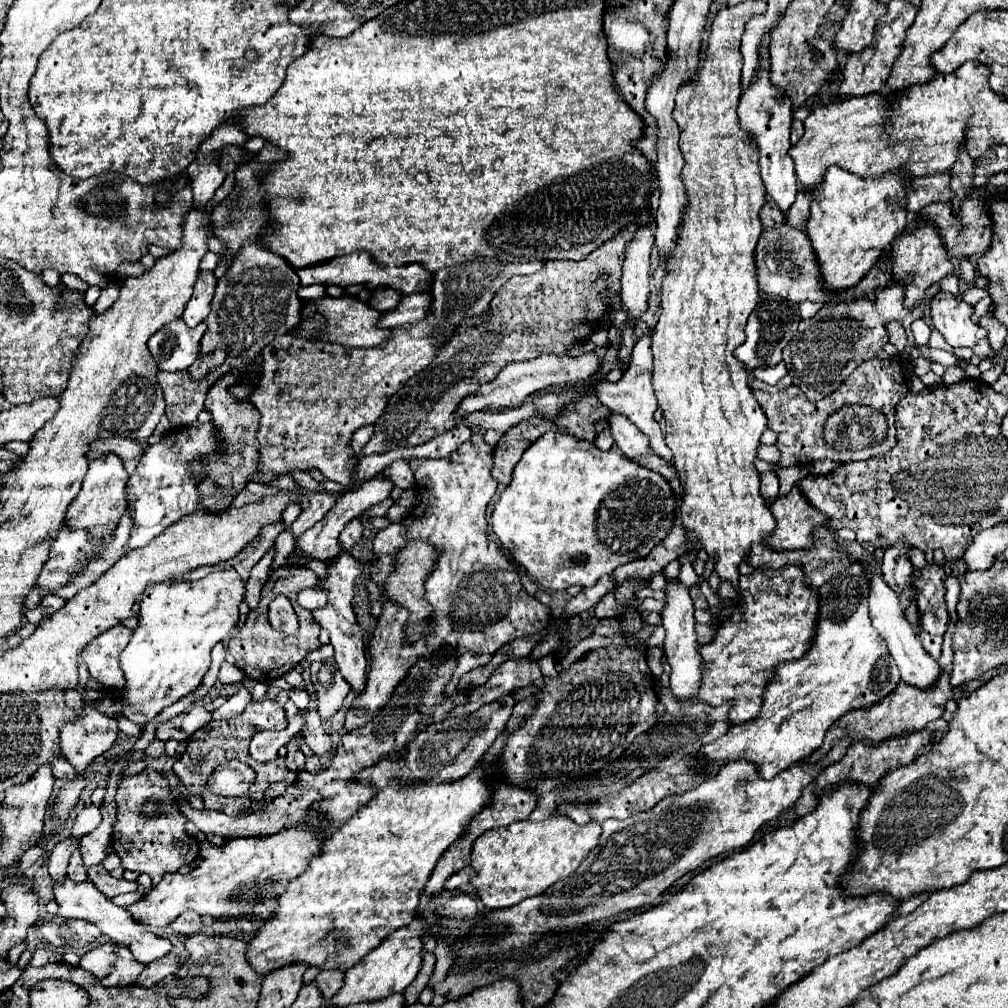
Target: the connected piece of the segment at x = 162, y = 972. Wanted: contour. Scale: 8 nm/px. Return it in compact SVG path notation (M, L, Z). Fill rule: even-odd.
M168 953L166 959L158 959L158 961L152 961L146 965L146 971L142 971L142 975L138 977L138 983L140 987L154 987L156 983L160 983L164 977L168 975L174 975L174 971L178 971L180 963L176 959L174 953Z

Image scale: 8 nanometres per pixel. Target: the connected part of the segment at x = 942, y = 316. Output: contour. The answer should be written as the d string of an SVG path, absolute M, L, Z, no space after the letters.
M938 291L930 301L930 319L932 325L942 333L946 343L954 349L974 347L980 339L986 337L986 329L972 323L972 305L960 297L952 297L946 291Z

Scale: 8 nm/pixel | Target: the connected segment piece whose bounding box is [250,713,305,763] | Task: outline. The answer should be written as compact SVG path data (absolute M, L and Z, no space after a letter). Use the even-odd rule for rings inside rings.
M299 713L290 719L288 727L284 731L260 731L252 737L250 743L250 757L262 763L274 761L280 753L280 749L290 741L290 737L304 724L305 714Z

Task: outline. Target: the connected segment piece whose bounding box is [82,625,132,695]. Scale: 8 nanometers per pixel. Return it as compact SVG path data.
M116 625L92 639L92 643L88 643L88 647L82 651L90 677L98 679L106 689L116 695L122 695L124 691L124 677L120 673L118 655L130 641L130 633L132 631L124 625Z

